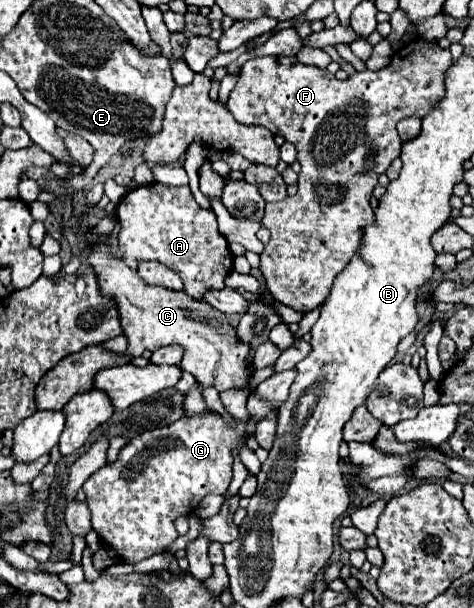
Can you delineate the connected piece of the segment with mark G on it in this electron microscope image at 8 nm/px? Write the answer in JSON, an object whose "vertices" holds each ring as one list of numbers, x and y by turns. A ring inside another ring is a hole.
{"vertices":[[203,413,195,417,181,417,171,425,145,431,131,439,119,453,115,463,101,467,93,473,83,489,87,493,87,503,91,509,93,529,99,533,101,541,117,551,121,561,137,563,155,553,161,553,169,543,177,539,175,519,179,515,189,515,195,511,205,495,225,495,231,483,233,449,241,447,241,437,245,437,245,423,235,421,235,427,227,427,219,413]]}

